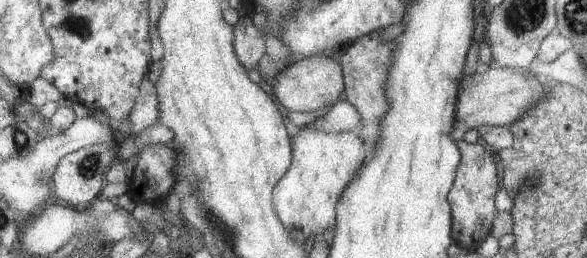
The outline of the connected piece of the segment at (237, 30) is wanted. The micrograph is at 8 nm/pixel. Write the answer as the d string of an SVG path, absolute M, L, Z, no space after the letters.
M249 16L240 17L234 26L233 46L239 62L250 72L265 55L265 38Z

